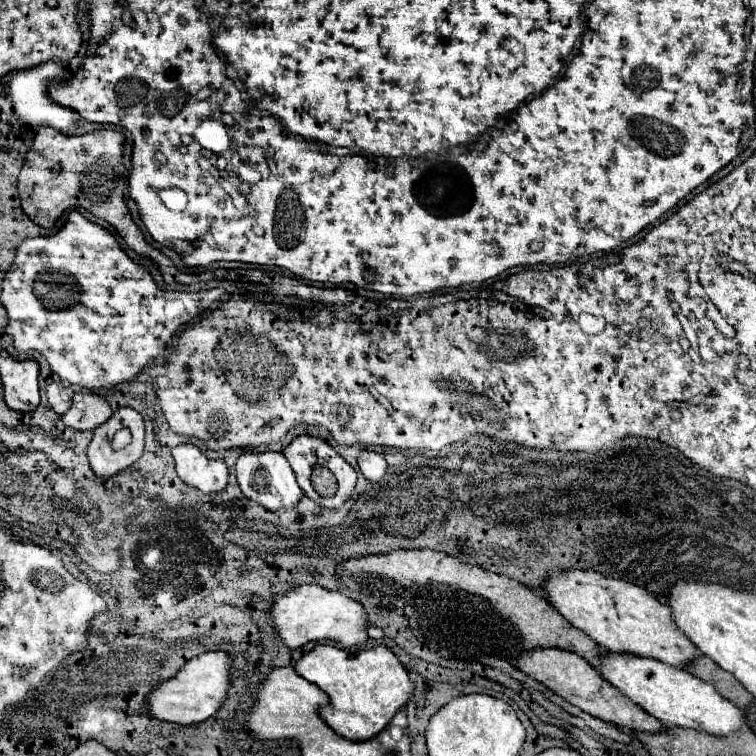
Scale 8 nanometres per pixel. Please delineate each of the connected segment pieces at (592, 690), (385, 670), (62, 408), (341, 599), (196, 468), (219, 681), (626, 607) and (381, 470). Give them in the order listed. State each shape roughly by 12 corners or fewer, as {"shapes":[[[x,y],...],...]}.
{"shapes":[[[536,648],[518,668],[604,722],[658,734],[666,724],[582,656]],[[316,646],[294,668],[330,696],[322,718],[370,740],[412,700],[386,646]],[[60,382],[46,386],[52,410],[62,416],[74,392]],[[302,584],[272,618],[288,648],[364,646],[368,610],[344,592]],[[196,446],[172,450],[178,476],[204,494],[228,486],[224,460]],[[206,652],[148,696],[148,712],[184,726],[228,698],[234,658]],[[556,572],[550,604],[610,652],[686,668],[668,604],[598,572]],[[362,452],[358,466],[372,484],[382,480],[388,470],[384,456]]]}

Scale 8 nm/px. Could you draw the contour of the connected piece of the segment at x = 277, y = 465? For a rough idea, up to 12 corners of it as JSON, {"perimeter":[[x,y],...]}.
{"perimeter":[[282,452],[240,456],[244,496],[272,512],[304,498]]}

